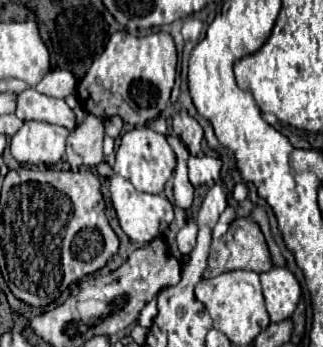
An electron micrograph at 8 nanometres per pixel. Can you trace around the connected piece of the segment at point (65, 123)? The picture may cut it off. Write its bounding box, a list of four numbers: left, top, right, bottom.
[17,88,77,132]

